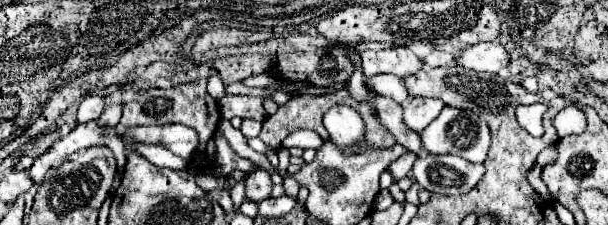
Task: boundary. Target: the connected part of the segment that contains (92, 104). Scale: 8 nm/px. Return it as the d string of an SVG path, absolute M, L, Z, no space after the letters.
M93 95L93 97L85 97L79 105L79 111L77 111L77 121L79 123L87 123L87 121L95 121L101 117L103 113L103 107L105 107L105 99L99 97L99 95Z

